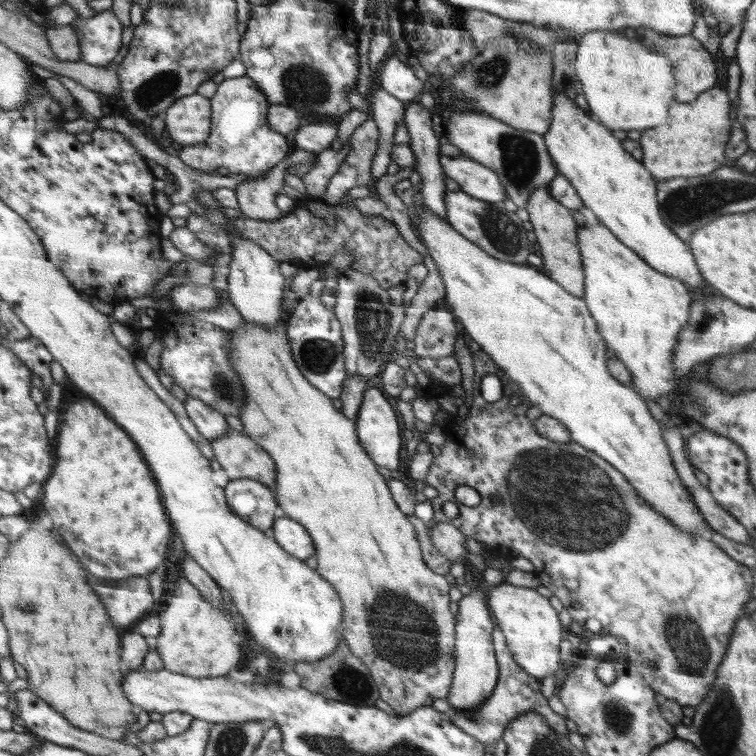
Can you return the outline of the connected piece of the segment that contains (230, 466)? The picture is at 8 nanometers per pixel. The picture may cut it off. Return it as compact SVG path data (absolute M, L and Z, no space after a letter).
M226 428L226 435L210 441L214 458L230 480L251 479L276 492L277 465L252 437Z

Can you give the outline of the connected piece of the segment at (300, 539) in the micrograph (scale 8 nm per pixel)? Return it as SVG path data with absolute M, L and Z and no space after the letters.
M280 515L273 527L274 540L277 540L282 549L297 557L298 560L305 562L311 556L317 554L313 537L310 536L305 525L300 524L297 520Z

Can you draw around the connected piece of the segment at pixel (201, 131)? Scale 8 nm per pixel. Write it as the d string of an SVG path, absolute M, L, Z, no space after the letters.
M196 92L174 102L163 113L163 118L173 142L201 143L209 138L212 130L212 101Z

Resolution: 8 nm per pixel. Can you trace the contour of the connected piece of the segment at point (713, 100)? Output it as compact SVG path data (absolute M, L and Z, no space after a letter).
M720 86L706 91L692 102L670 103L670 120L666 124L642 132L640 144L646 168L658 180L678 177L690 178L709 175L727 164L725 148L729 142L734 121L730 119L730 100Z

